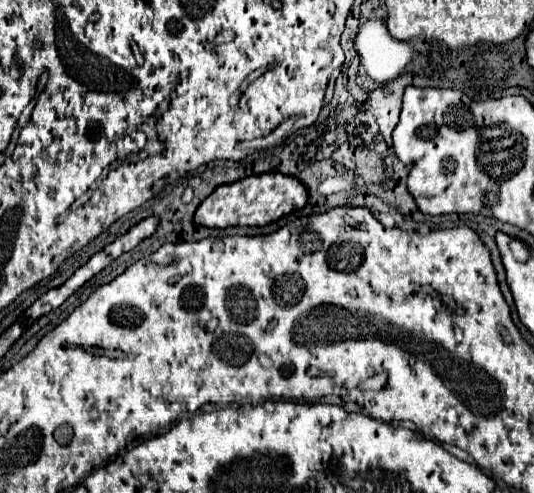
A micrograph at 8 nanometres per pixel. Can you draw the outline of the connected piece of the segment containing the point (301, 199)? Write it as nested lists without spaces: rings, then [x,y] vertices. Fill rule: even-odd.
[[[262,173],[262,175],[250,175],[236,183],[218,185],[218,189],[206,197],[204,203],[200,203],[194,223],[202,227],[216,227],[226,229],[234,225],[248,225],[248,227],[262,227],[272,221],[278,221],[280,217],[302,209],[308,199],[308,189],[296,179],[282,173]]]

